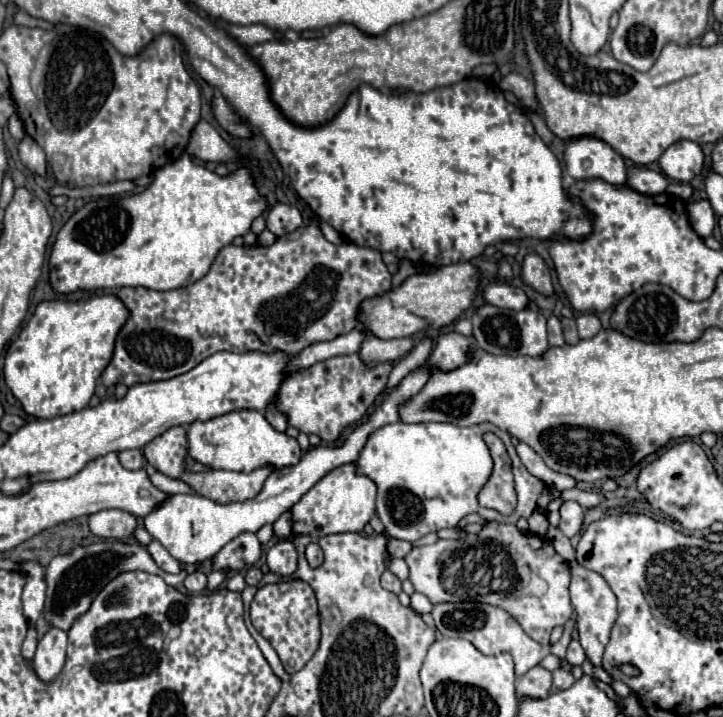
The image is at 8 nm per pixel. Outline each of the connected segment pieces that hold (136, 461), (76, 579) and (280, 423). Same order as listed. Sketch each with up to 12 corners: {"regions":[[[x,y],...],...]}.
{"regions":[[[142,450],[120,452],[122,466],[140,470],[146,464]],[[102,540],[54,556],[44,620],[64,632],[118,574],[176,587],[138,542]],[[274,406],[266,410],[268,420],[278,432],[288,428],[286,416]]]}

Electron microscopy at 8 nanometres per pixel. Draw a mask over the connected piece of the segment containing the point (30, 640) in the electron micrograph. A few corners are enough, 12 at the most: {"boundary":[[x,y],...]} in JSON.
{"boundary":[[28,628],[22,644],[22,656],[26,660],[34,658],[36,630]]}

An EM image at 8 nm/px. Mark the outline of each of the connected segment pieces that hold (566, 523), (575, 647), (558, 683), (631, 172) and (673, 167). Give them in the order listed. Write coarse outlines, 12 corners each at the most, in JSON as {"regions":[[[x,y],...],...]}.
{"regions":[[[578,502],[560,506],[560,530],[572,538],[582,530],[584,508]],[[572,638],[566,660],[580,666],[586,654],[576,638]],[[558,668],[552,672],[552,692],[570,688],[576,680],[570,670]],[[628,168],[628,186],[640,194],[662,194],[662,172]],[[680,140],[660,156],[668,178],[690,182],[704,168],[696,142]]]}

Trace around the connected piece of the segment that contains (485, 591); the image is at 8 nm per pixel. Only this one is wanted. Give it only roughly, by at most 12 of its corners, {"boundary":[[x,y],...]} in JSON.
{"boundary":[[512,524],[412,548],[414,590],[476,600],[548,644],[568,562]]}

